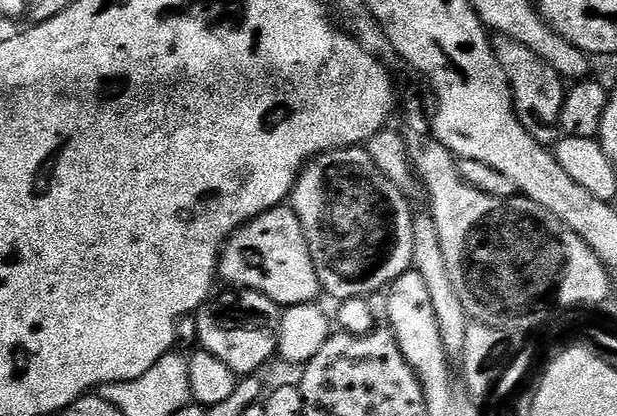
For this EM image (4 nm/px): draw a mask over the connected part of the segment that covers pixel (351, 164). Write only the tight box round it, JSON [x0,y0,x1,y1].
[292,145,415,301]

